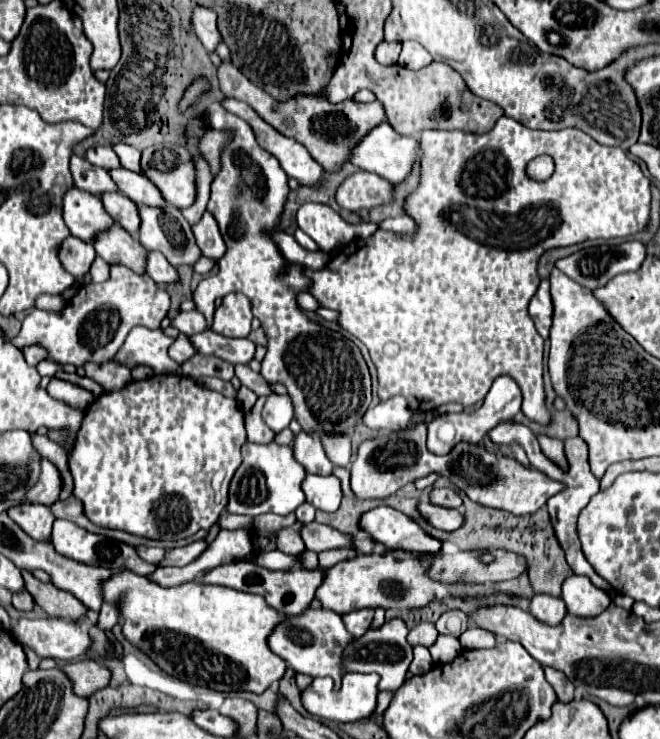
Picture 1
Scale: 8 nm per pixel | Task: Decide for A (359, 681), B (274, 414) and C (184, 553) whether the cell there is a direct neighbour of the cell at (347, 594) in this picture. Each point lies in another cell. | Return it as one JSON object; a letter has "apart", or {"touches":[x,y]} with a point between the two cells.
{"A":"apart","B":"apart","C":"apart"}

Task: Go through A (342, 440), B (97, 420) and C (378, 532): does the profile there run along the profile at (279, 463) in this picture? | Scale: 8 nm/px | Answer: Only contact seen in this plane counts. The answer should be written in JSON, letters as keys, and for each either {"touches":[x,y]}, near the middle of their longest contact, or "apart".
{"A":"apart","B":{"touches":[233,474]},"C":"apart"}

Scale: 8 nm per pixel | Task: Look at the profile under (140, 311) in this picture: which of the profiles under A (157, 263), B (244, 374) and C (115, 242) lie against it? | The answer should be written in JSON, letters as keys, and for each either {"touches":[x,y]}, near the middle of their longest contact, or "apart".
{"A":{"touches":[153,280]},"B":"apart","C":{"touches":[129,268]}}

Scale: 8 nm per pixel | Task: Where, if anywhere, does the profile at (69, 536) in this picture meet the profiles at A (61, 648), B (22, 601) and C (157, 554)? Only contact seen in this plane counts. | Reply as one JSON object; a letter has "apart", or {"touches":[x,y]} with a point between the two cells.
{"A":"apart","B":"apart","C":{"touches":[143,558]}}

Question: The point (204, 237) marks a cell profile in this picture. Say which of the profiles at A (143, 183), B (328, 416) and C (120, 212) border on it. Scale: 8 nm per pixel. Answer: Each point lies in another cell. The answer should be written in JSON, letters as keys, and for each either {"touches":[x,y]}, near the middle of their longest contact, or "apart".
{"A":"apart","B":{"touches":[220,232]},"C":"apart"}

